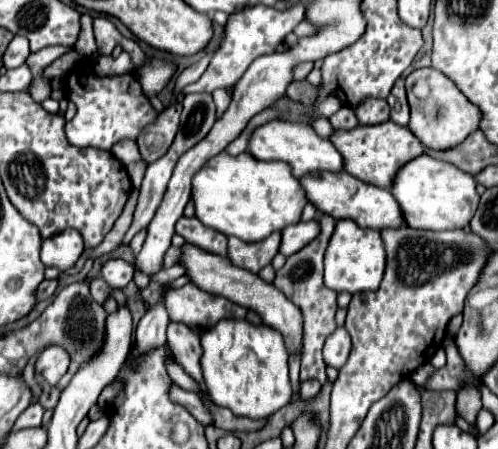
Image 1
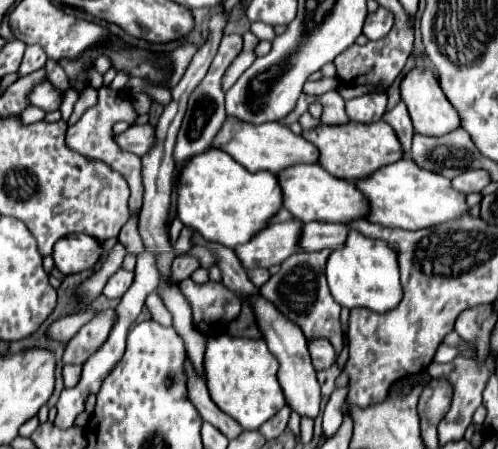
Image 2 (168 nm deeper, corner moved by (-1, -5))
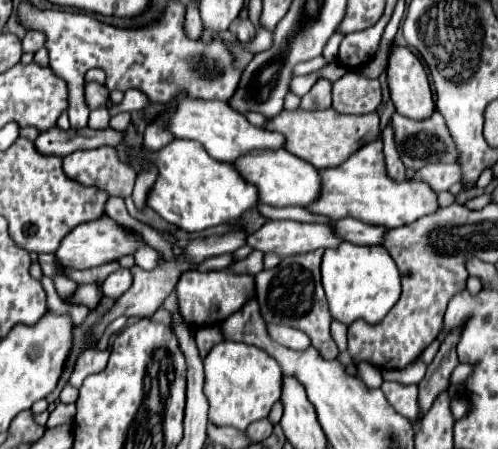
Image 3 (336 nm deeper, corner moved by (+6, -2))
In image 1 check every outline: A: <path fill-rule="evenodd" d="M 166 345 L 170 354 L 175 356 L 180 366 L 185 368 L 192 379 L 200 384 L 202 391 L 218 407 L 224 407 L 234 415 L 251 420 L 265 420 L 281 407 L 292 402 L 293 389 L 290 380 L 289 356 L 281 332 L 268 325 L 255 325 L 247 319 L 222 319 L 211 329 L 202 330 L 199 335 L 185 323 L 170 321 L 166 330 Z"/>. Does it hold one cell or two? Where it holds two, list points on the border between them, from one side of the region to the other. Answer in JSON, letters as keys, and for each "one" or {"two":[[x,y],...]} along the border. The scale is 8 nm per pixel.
{"A":{"two":[[200,335],[201,353],[199,368],[206,392]]}}

